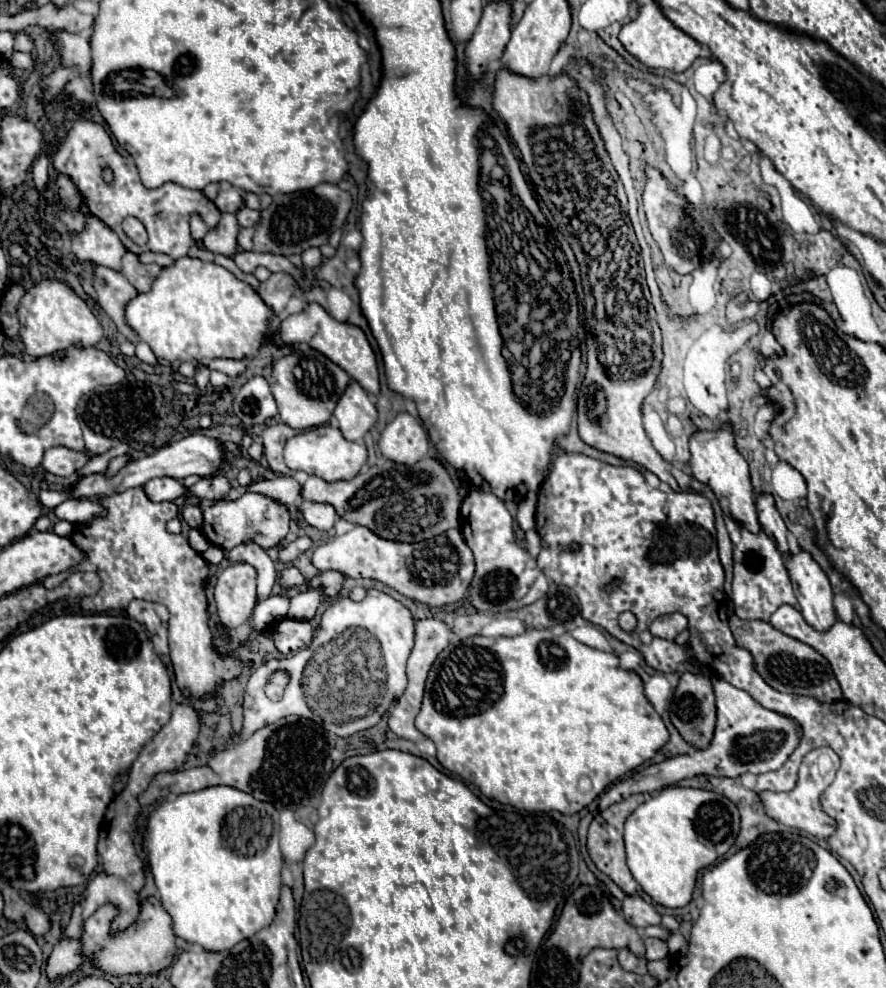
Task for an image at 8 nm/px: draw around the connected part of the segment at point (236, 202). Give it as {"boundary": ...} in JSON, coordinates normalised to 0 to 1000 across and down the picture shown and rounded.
{"boundary":[[[260,189],[257,193],[248,193],[242,205],[248,210],[248,214],[257,214],[257,216],[266,216],[275,207],[266,189]]]}

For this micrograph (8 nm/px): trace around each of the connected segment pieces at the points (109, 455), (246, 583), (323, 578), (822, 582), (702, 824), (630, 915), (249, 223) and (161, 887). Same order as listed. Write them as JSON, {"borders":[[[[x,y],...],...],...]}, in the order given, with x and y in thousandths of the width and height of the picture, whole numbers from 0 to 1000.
{"borders":[[[[135,448],[131,452],[122,455],[120,459],[103,465],[91,476],[93,482],[104,479],[117,479],[126,465],[140,461],[147,454],[144,448]]],[[[280,570],[253,576],[244,590],[244,614],[248,629],[264,637],[273,633],[289,612],[289,578]]],[[[366,578],[363,582],[352,584],[352,586],[348,588],[348,592],[350,592],[352,596],[366,594],[368,604],[381,604],[381,602],[384,602],[386,588],[388,588],[388,584],[386,584],[381,578]]],[[[912,558],[892,560],[885,572],[889,576],[903,620],[919,637],[932,639],[932,635],[937,635],[937,631],[944,627],[939,612],[941,600],[932,580]]],[[[752,797],[707,829],[707,873],[713,888],[738,914],[772,918],[781,910],[788,884],[826,857],[833,839],[833,819],[817,805],[789,798]]],[[[722,906],[704,908],[702,926],[713,938],[731,938],[731,936],[745,934],[745,926],[738,922],[738,918],[734,914],[722,910]]],[[[273,210],[273,212],[266,216],[266,222],[269,222],[269,228],[271,228],[271,230],[287,230],[287,228],[291,226],[291,222],[293,222],[293,214]]],[[[255,795],[201,805],[194,811],[181,813],[167,825],[160,857],[167,865],[183,918],[194,928],[199,948],[244,965],[264,959],[273,950],[282,950],[282,946],[307,934],[318,898],[314,827],[314,821],[305,813],[296,813],[280,803]]]]}

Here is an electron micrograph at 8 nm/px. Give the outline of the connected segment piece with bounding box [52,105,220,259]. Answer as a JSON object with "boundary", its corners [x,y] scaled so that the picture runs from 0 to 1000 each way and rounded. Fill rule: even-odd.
{"boundary":[[[102,106],[86,108],[88,120],[84,122],[84,127],[79,129],[72,143],[65,147],[65,153],[59,159],[61,171],[77,177],[84,183],[84,187],[88,189],[102,216],[108,218],[113,224],[117,224],[135,240],[135,244],[140,246],[140,250],[144,254],[156,256],[156,258],[158,258],[158,254],[176,254],[176,256],[187,256],[194,262],[212,258],[212,252],[217,248],[221,248],[221,244],[214,238],[214,228],[212,228],[214,218],[217,216],[228,218],[233,230],[237,232],[237,230],[244,230],[244,226],[248,222],[246,210],[237,201],[233,201],[233,197],[228,193],[210,191],[199,185],[187,185],[178,191],[165,191],[156,179],[153,167],[144,159],[138,159],[131,153],[122,133],[113,124],[106,124],[95,118],[95,114],[99,114],[99,112],[102,112]],[[120,167],[126,169],[126,173],[129,173],[129,187],[122,187],[115,181],[115,171]],[[144,218],[156,220],[165,228],[169,242],[163,250],[156,250],[140,238],[138,222]]]}

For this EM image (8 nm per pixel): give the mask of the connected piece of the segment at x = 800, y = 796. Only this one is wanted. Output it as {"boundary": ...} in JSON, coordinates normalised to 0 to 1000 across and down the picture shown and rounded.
{"boundary":[[[937,756],[916,758],[907,766],[907,770],[905,770],[905,774],[901,778],[901,793],[898,793],[898,797],[894,801],[889,801],[889,803],[874,803],[874,801],[860,801],[860,803],[856,803],[858,811],[862,813],[865,825],[869,829],[878,831],[878,833],[889,835],[889,837],[910,841],[910,843],[914,843],[919,847],[926,847],[926,849],[935,849],[941,843],[941,829],[937,829],[928,821],[926,805],[941,790],[946,776],[948,776],[948,766]]]}

